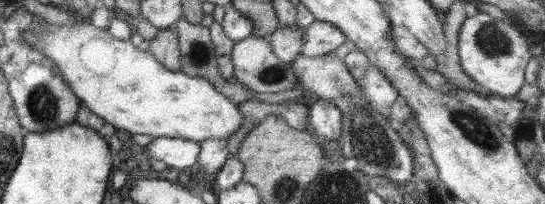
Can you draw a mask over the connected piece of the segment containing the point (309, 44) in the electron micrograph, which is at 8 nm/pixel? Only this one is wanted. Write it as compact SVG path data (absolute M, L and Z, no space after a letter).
M314 19L303 28L301 54L319 56L335 52L338 46L347 41L347 38L340 31L336 25Z

